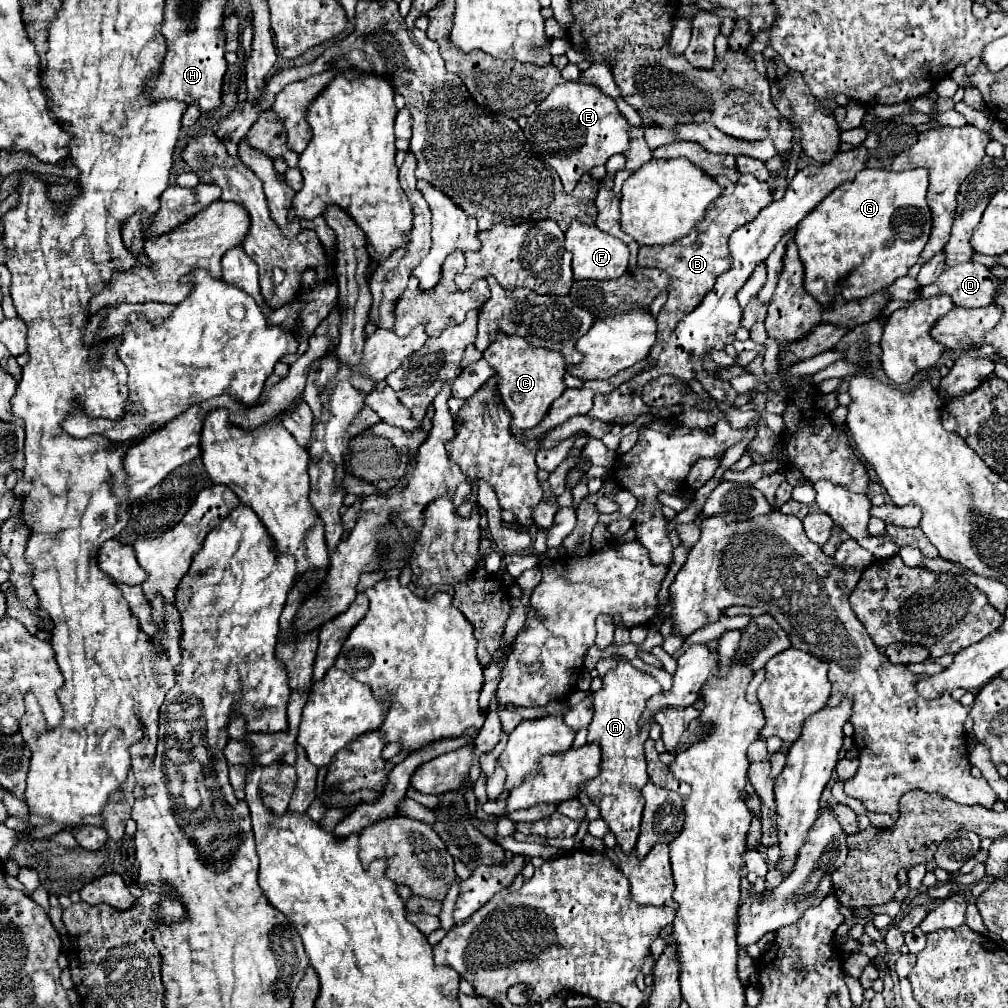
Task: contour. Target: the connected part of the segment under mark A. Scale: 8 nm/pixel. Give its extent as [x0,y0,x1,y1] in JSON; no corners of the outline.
[582,657,660,853]

